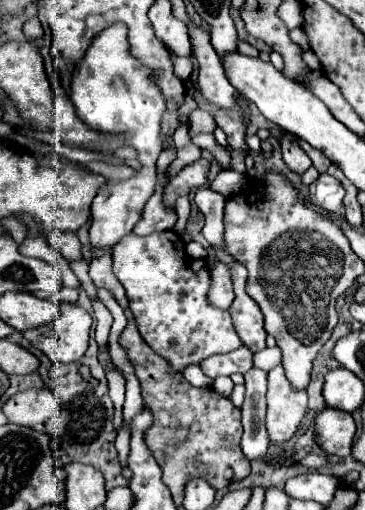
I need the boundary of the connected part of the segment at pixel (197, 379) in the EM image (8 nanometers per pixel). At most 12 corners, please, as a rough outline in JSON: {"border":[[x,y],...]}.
{"border":[[189,366],[183,372],[189,384],[211,388],[213,380],[199,366]]}

